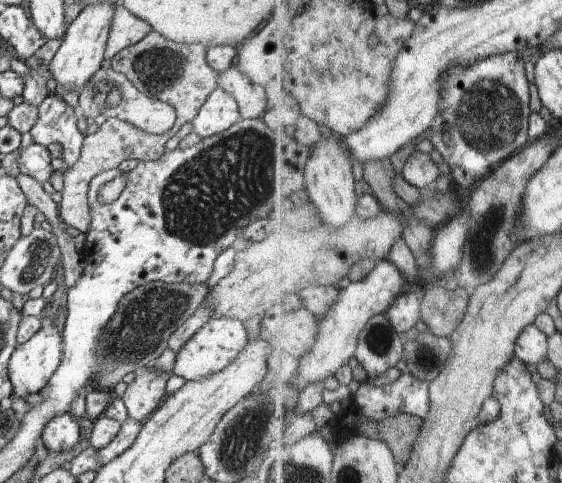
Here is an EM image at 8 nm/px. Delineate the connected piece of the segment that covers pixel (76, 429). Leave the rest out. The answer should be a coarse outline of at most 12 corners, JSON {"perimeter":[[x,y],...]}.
{"perimeter":[[66,412],[44,426],[48,451],[67,452],[80,442],[79,420]]}

